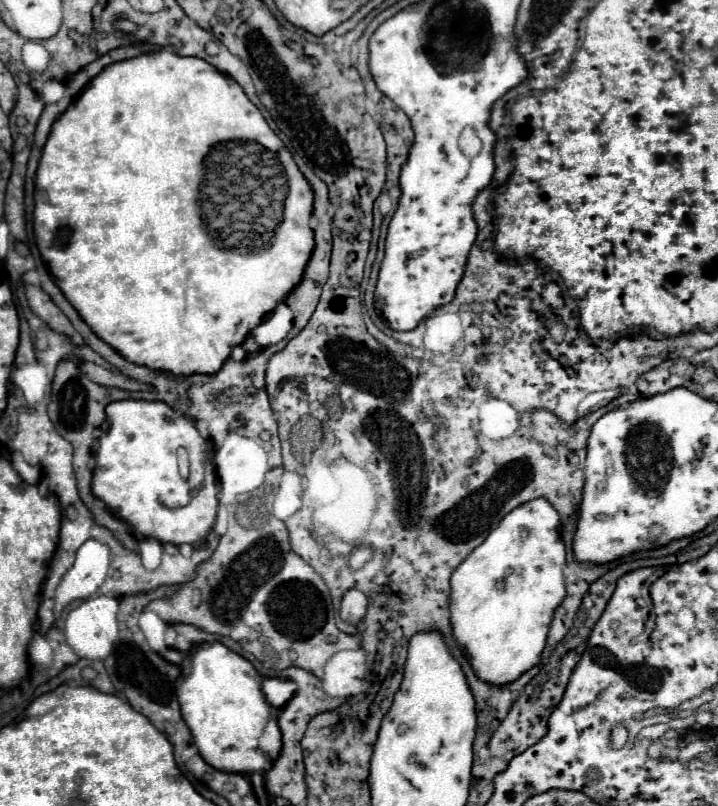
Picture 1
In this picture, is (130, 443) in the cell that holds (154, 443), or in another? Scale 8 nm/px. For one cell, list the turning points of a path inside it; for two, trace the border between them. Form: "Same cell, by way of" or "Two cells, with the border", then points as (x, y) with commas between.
Same cell, by way of (142, 445)

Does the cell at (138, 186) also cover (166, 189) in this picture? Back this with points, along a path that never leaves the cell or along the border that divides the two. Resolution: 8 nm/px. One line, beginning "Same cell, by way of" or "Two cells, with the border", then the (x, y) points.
Same cell, by way of (152, 190)

